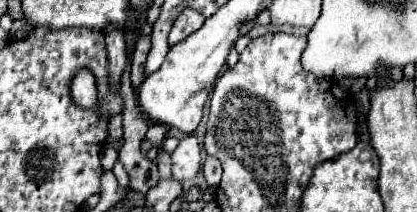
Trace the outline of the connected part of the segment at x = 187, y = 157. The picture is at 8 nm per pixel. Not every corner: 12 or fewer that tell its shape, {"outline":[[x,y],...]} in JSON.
{"outline":[[185,136],[171,154],[173,178],[193,180],[201,168],[195,136]]}

